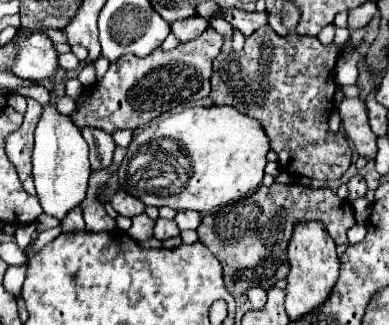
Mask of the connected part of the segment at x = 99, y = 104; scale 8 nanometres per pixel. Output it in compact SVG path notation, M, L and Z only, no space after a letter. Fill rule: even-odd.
M209 26L209 30L205 30L205 34L201 34L201 38L195 38L193 42L179 44L177 48L167 50L167 52L157 48L145 58L139 58L139 56L133 56L133 54L123 54L121 58L117 58L117 62L111 62L111 66L105 72L105 76L101 78L101 82L97 82L89 88L89 104L77 106L71 114L71 120L79 128L91 126L91 128L99 128L107 134L113 134L113 132L123 130L123 128L139 128L139 126L151 122L153 118L161 116L163 112L171 110L173 106L193 102L193 100L201 100L201 98L209 96L209 80L211 80L211 74L213 74L213 58L217 58L221 48L223 48L223 36L217 34Z

